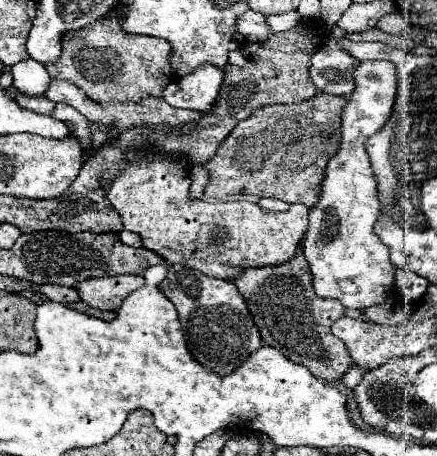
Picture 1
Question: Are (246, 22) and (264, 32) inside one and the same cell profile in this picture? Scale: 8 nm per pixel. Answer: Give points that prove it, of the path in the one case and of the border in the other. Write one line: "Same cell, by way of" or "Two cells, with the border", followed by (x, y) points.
Same cell, by way of (255, 29)

